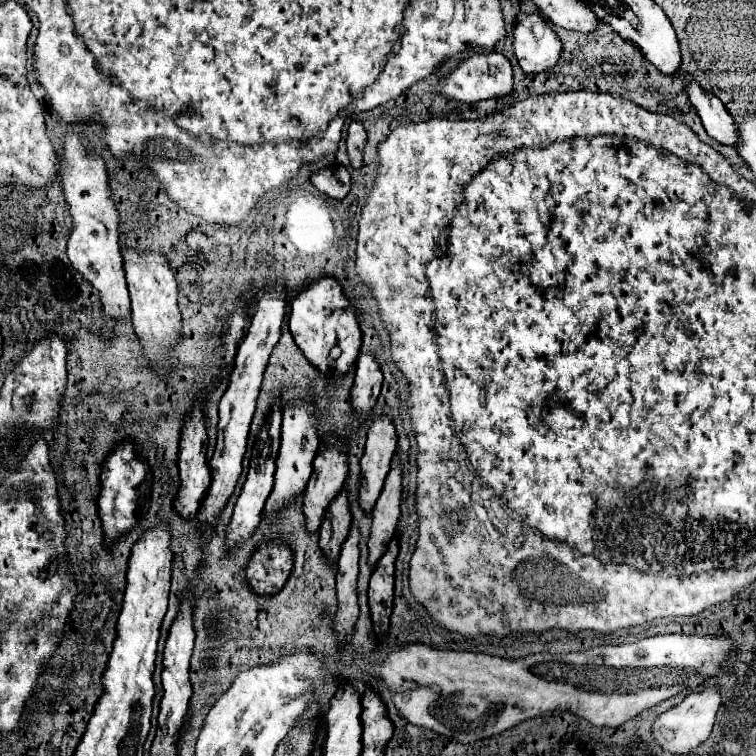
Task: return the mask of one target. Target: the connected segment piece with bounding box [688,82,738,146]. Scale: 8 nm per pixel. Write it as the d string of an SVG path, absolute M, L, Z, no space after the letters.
M688 82L688 98L698 110L698 116L702 118L710 138L726 146L738 142L738 128L734 126L734 118L718 98L704 92L696 82Z

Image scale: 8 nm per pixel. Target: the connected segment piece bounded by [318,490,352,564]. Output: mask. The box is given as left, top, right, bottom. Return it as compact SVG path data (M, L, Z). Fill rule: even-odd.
M342 490L332 500L332 504L326 512L326 518L320 526L318 546L320 546L320 550L324 552L324 556L330 564L336 564L340 550L342 550L342 544L348 538L348 532L350 532L350 526L352 526L352 516L350 516L350 510L348 510L348 498L346 496L348 494Z

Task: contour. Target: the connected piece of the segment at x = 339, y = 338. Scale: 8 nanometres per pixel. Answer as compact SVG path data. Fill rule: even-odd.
M320 278L306 286L292 302L290 332L302 350L304 358L322 374L348 374L356 368L356 358L360 352L360 328L356 320L354 304L344 296L342 286L334 278ZM338 346L340 356L332 358L330 350Z

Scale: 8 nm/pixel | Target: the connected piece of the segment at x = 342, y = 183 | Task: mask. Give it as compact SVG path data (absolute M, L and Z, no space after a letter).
M338 166L338 168L326 168L326 170L320 170L318 174L314 174L312 178L312 184L328 194L330 198L336 198L336 200L342 200L350 188L352 188L352 182L350 182L350 172L344 168L344 166Z

